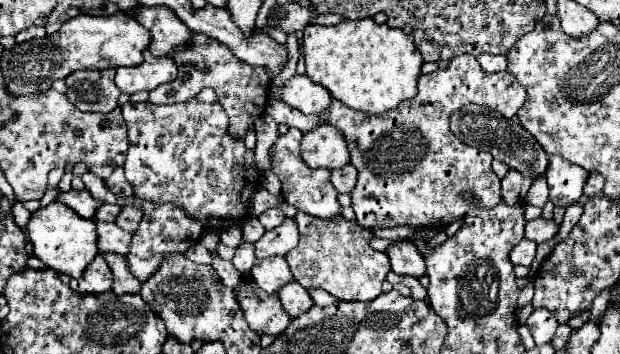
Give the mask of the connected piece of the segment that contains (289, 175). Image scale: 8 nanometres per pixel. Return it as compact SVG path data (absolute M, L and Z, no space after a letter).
M290 128L284 136L278 136L278 140L272 148L272 172L282 182L282 196L288 204L296 206L298 210L302 210L310 216L316 216L322 220L334 218L334 216L342 214L342 206L338 202L338 192L334 190L332 182L330 182L330 170L326 170L326 168L310 170L300 156L300 140L302 140L302 132Z

